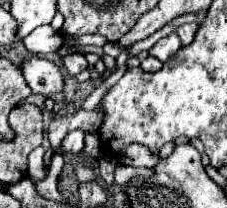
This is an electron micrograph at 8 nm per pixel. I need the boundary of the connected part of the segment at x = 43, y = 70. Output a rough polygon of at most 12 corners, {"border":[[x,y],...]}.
{"border":[[35,55],[21,61],[33,93],[63,93],[61,69]]}

